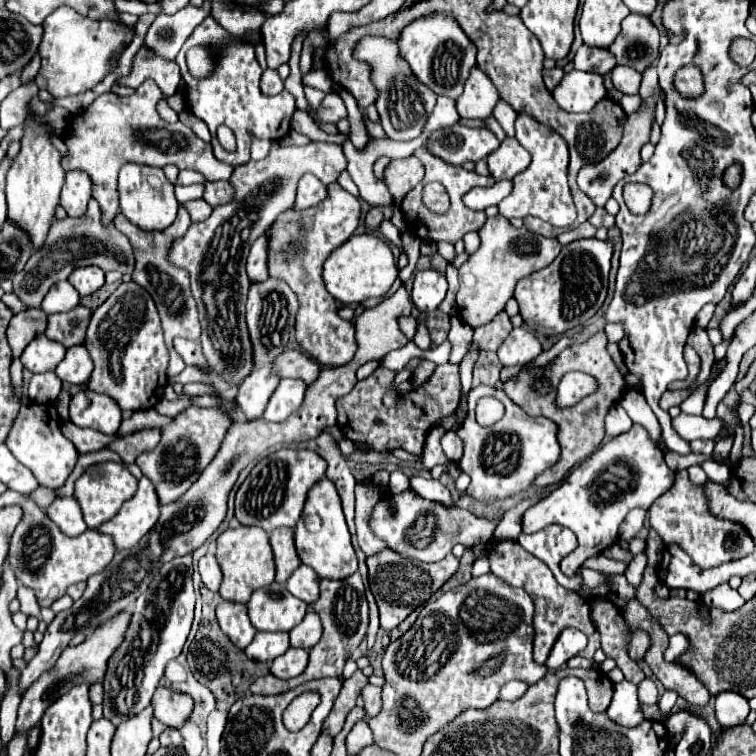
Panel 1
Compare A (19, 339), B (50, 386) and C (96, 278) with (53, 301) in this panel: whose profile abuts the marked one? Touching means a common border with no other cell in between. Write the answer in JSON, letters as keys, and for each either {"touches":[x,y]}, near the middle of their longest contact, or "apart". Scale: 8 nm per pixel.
{"A":{"touches":[43,310]},"B":"apart","C":{"touches":[74,287]}}

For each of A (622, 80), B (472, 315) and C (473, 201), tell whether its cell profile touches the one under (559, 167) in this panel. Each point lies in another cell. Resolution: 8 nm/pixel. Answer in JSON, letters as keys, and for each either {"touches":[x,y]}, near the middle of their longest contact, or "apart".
{"A":"apart","B":{"touches":[503,215]},"C":{"touches":[508,194]}}

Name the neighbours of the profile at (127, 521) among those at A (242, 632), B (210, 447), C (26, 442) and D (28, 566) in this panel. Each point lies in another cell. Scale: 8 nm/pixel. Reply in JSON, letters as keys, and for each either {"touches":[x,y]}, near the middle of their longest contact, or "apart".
{"A":"apart","B":{"touches":[154,487]},"C":"apart","D":{"touches":[109,536]}}

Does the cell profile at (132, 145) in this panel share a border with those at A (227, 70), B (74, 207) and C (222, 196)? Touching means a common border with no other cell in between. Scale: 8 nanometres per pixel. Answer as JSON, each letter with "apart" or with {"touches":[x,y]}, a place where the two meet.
{"A":{"touches":[219,160]},"B":{"touches":[88,175]},"C":{"touches":[217,180]}}

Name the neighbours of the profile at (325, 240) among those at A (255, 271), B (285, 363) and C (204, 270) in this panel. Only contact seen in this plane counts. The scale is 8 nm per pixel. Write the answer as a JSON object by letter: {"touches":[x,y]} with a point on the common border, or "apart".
{"A":{"touches":[268,252]},"B":{"touches":[311,356]},"C":{"touches":[279,215]}}

